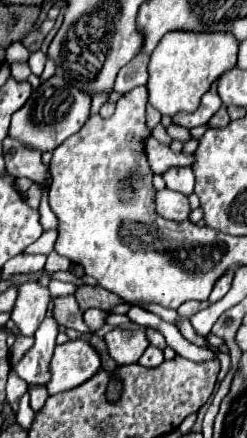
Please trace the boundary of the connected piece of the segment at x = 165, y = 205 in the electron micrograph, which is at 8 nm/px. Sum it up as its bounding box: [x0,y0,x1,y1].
[157,188,191,222]

